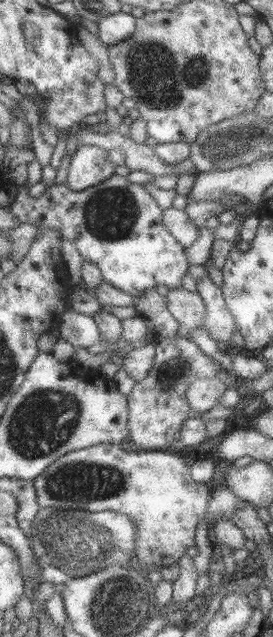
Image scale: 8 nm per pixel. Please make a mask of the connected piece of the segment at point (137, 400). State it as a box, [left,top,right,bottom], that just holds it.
[128,332,222,450]

